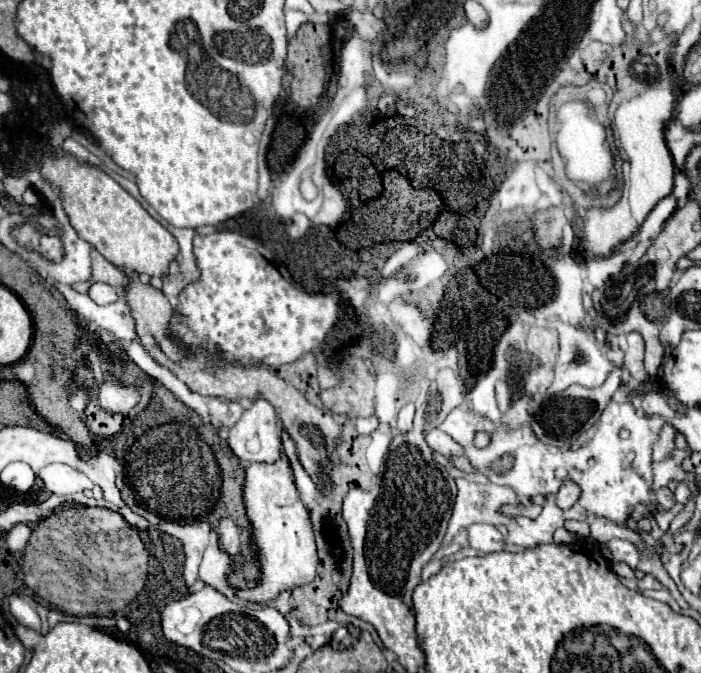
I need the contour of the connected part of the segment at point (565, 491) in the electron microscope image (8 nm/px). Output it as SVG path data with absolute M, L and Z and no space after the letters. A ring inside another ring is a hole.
M564 481L564 485L558 491L558 505L562 509L570 509L580 499L580 485L576 481Z

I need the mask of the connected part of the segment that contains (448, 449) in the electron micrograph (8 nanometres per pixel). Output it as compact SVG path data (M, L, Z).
M430 429L426 433L426 441L436 453L442 453L446 457L454 457L454 455L460 457L460 455L464 455L464 447L460 443L456 443L452 437L448 437L446 433L442 433L440 429Z

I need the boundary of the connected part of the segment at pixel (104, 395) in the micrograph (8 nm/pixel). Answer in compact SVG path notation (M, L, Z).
M114 381L98 385L98 403L106 411L128 411L138 403L136 387L120 387Z

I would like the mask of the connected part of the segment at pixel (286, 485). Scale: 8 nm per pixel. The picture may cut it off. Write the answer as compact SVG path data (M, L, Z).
M280 457L274 463L256 463L246 469L246 483L244 483L244 501L246 501L246 515L252 523L256 553L260 557L260 571L262 581L254 589L240 589L238 597L246 601L266 603L280 595L286 587L306 585L316 575L316 543L310 513L304 501L298 495L294 485L292 467L286 457Z

